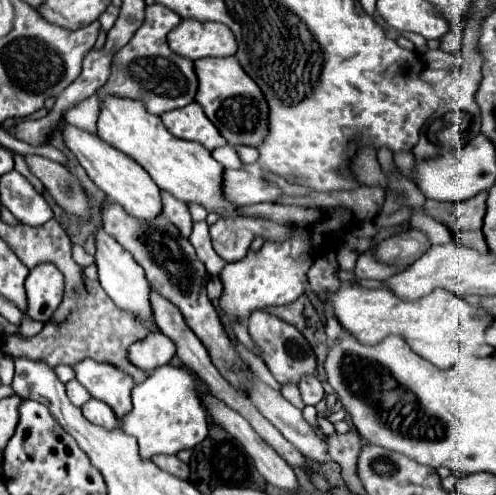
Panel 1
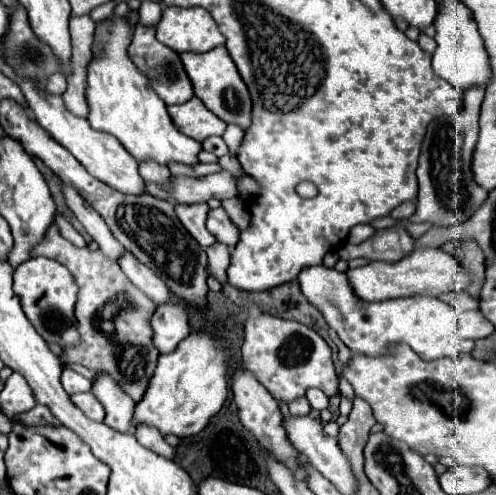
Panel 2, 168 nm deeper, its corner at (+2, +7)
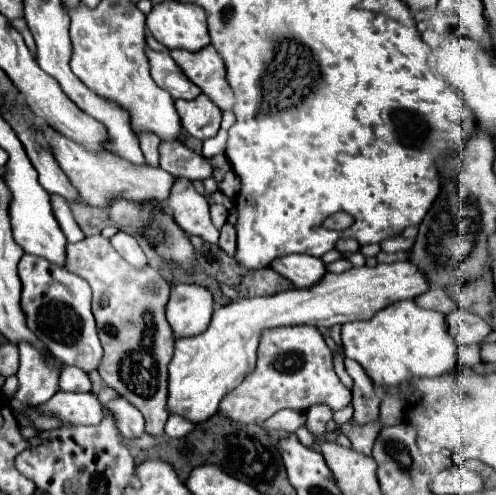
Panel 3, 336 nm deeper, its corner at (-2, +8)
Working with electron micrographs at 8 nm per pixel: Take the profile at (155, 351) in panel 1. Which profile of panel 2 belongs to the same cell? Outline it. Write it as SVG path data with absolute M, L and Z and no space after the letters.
M173 301L157 307L151 319L151 327L155 349L159 349L159 353L171 353L177 347L177 343L189 335L185 307Z

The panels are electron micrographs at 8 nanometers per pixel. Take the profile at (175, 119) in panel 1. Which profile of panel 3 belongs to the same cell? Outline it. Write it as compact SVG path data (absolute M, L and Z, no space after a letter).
M199 94L195 100L175 100L177 114L183 128L199 140L207 140L219 132L221 110L211 102L209 96Z

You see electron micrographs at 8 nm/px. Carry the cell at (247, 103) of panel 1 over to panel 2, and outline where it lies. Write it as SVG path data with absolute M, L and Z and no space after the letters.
M223 45L207 51L207 53L181 53L181 61L185 65L185 71L187 71L191 83L193 83L195 95L203 101L203 105L211 113L215 113L225 123L239 125L241 129L247 129L251 125L253 105L251 105L249 89L243 83L243 79L239 77L239 71Z

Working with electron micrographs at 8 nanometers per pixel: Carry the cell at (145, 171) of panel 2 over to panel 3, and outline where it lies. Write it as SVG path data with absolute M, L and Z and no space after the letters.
M143 132L143 136L139 136L139 140L141 140L141 150L147 158L147 164L159 166L159 150L157 150L159 144L161 144L159 136L151 136L149 132Z

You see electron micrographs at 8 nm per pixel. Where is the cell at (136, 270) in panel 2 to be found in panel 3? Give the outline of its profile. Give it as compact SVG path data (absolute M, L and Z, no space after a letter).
M119 230L119 232L111 238L111 244L113 244L113 248L115 248L129 264L133 264L133 266L137 266L137 268L141 268L141 266L147 264L147 256L145 256L145 252L143 252L143 248L141 248L141 244L139 244L139 240L137 240L135 236L131 236L131 234Z

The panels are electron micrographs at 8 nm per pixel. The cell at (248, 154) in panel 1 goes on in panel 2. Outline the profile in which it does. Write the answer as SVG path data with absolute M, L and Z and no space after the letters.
M227 125L225 133L223 133L221 137L223 137L223 141L227 141L227 147L229 147L231 155L237 155L239 145L241 145L241 127L237 127L237 125Z

